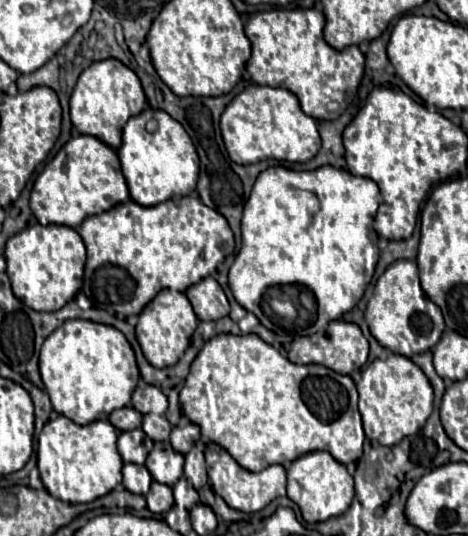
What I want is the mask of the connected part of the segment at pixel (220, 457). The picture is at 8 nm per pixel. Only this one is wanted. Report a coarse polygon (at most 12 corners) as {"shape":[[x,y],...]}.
{"shape":[[206,447],[210,485],[228,507],[254,513],[286,495],[286,471],[242,469]]}

